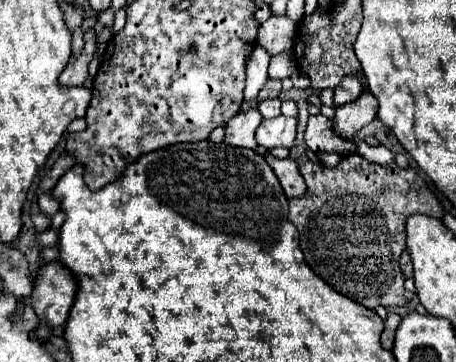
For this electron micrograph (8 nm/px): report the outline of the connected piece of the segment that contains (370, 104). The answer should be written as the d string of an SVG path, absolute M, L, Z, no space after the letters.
M370 90L362 92L354 102L336 106L336 118L334 118L334 132L342 138L350 140L356 136L356 132L372 122L376 118L378 100Z

